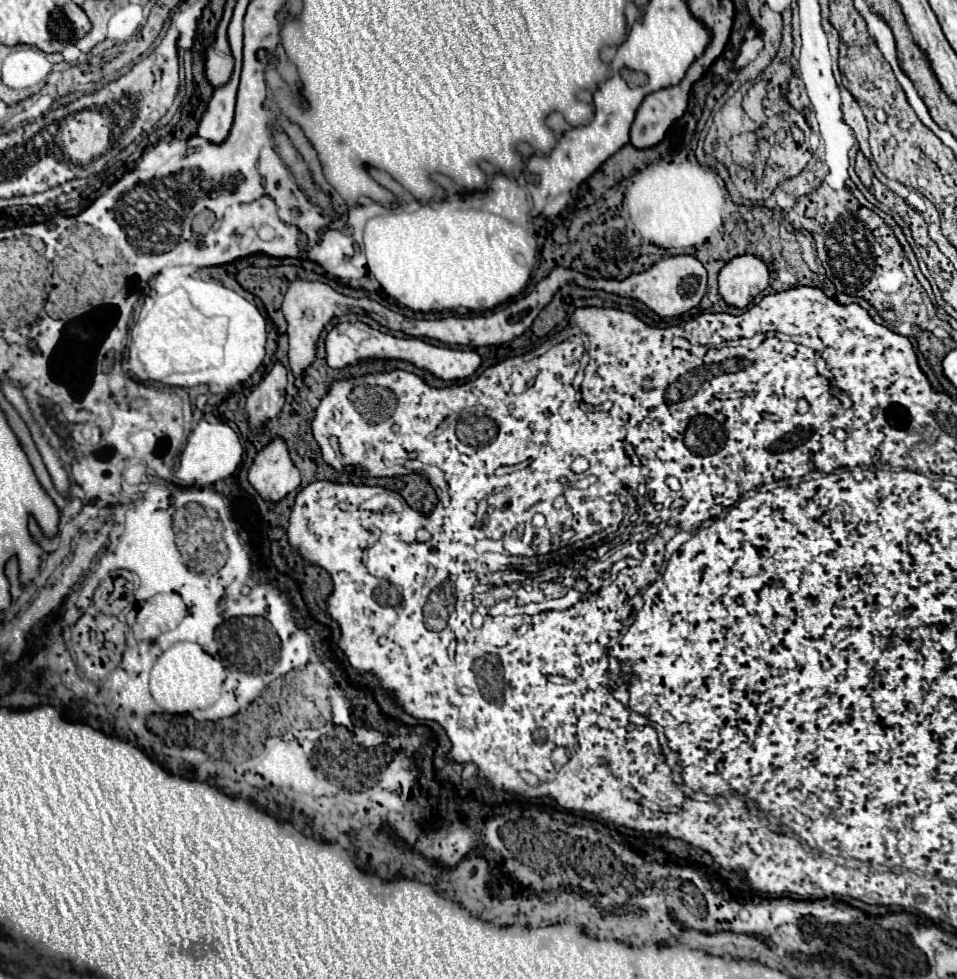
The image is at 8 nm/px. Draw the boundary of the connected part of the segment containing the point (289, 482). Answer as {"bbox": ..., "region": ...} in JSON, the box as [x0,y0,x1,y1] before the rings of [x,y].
{"bbox":[249,436,301,502],"region":[[[275,436],[263,450],[257,452],[249,468],[249,482],[261,494],[261,498],[277,502],[287,492],[299,488],[301,474],[289,458],[287,444],[281,436]]]}

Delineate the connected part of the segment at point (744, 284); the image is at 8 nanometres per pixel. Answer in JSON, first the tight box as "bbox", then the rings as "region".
{"bbox":[719,254,769,308],"region":[[[755,254],[731,258],[719,272],[721,298],[737,308],[745,308],[769,286],[769,268]]]}

